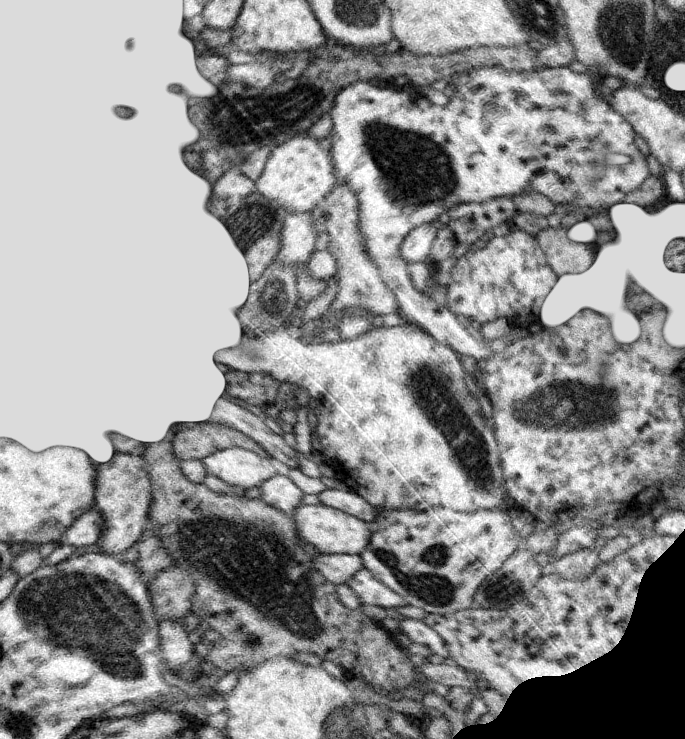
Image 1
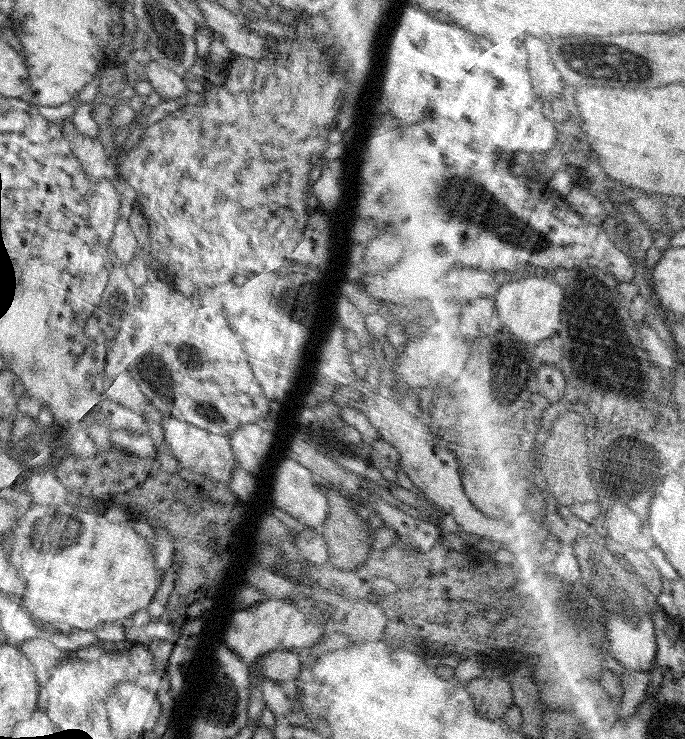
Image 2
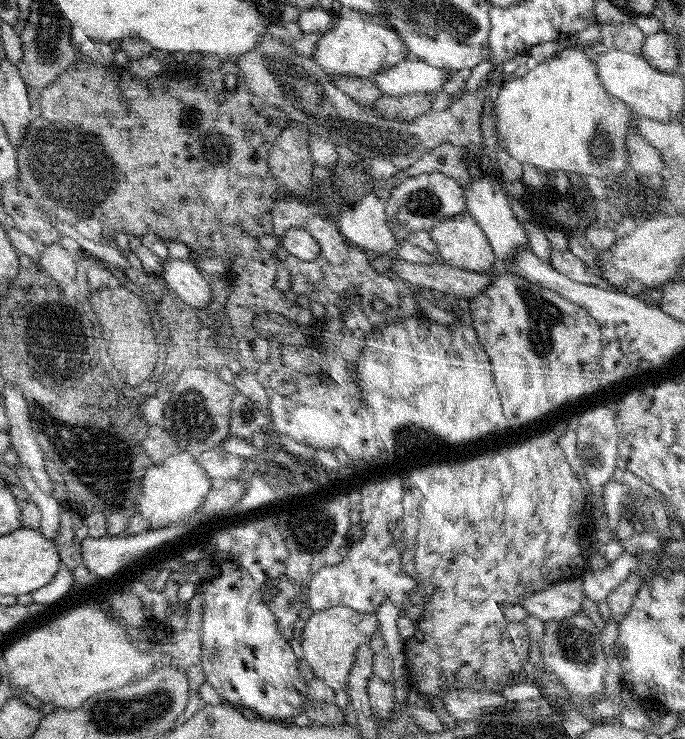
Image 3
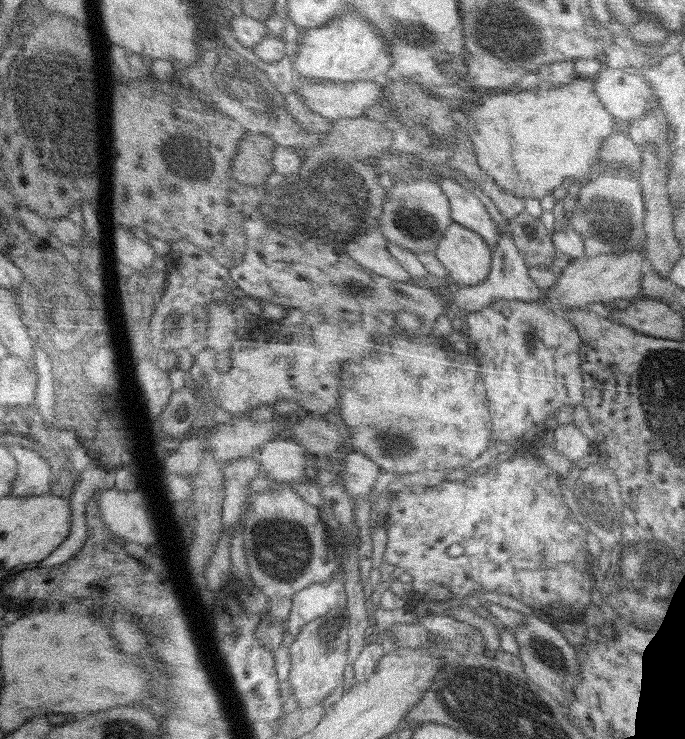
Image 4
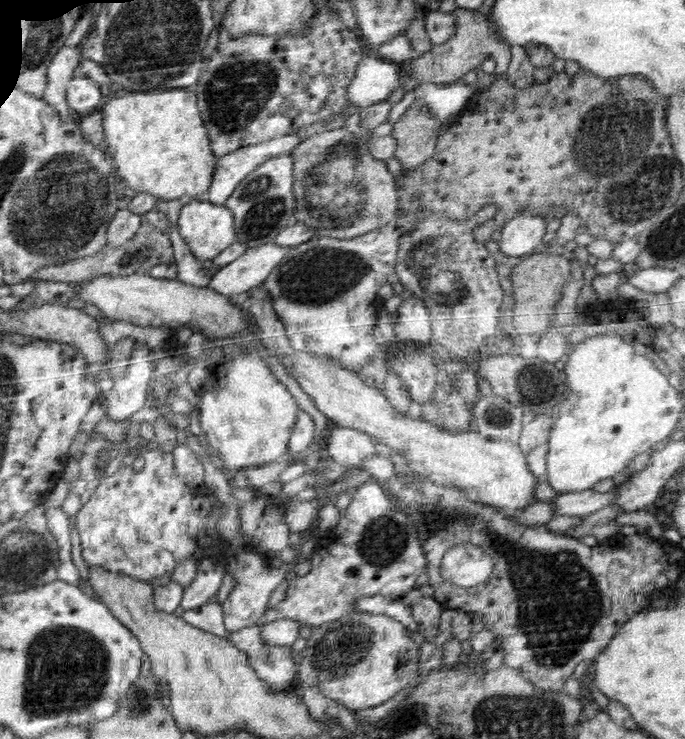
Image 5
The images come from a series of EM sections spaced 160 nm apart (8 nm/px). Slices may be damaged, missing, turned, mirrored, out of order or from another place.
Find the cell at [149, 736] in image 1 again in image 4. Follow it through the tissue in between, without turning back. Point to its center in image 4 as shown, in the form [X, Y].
[512, 36]

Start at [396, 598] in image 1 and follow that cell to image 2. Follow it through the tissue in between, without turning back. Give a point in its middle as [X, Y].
[206, 452]

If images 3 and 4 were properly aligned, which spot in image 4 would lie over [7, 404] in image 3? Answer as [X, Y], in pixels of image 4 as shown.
[20, 373]

